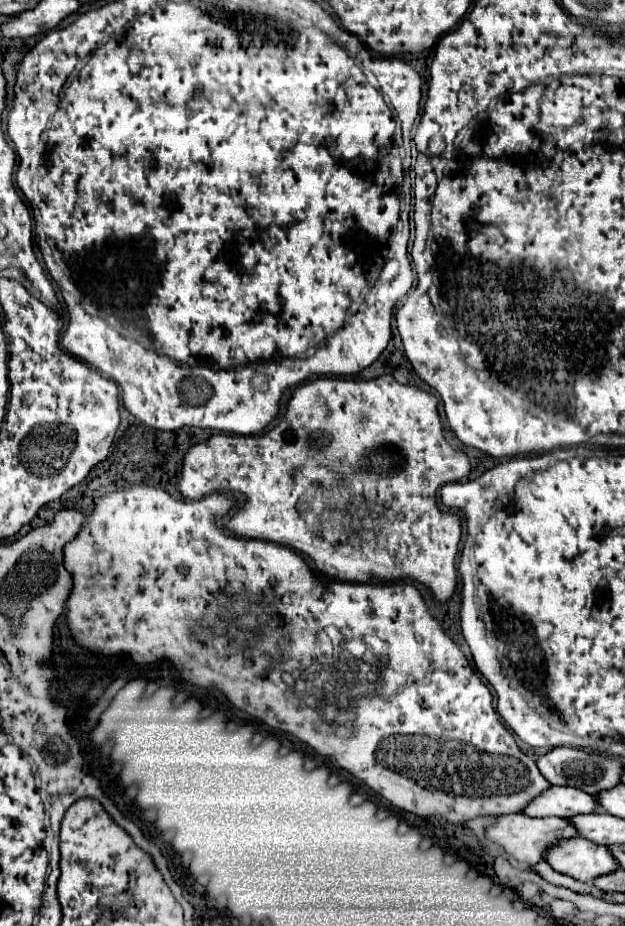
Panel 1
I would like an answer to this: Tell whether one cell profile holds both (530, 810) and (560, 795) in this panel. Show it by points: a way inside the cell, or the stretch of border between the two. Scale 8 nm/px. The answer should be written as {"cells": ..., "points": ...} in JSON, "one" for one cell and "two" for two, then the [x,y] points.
{"cells":"one","points":[[545,803]]}

